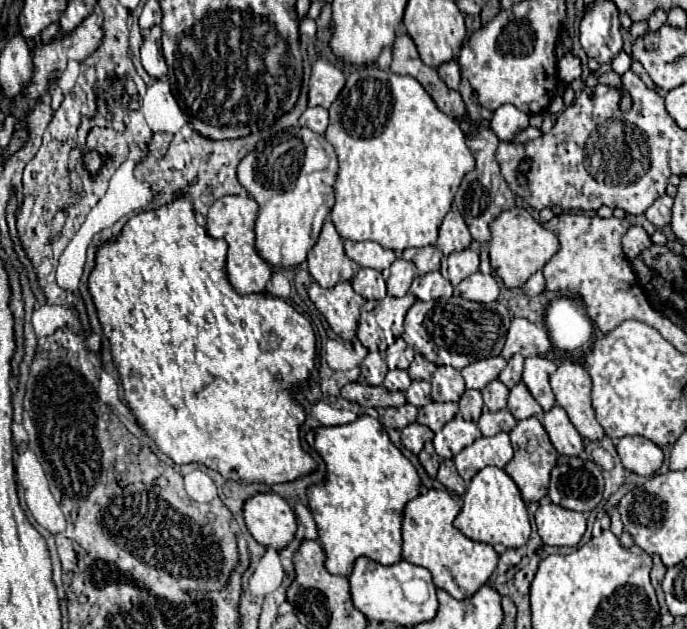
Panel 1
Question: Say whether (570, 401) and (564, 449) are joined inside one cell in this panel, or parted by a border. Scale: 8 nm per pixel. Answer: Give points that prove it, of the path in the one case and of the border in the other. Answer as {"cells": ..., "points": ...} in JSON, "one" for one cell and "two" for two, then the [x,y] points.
{"cells":"two","points":[[556,404],[565,410],[565,413],[569,416],[569,421],[571,421],[586,442]]}

